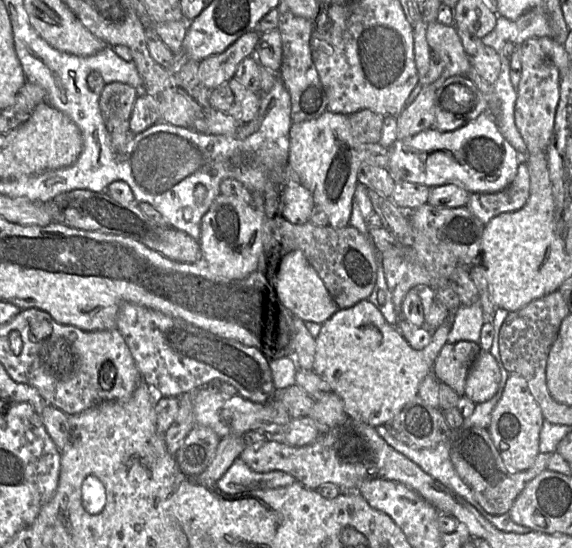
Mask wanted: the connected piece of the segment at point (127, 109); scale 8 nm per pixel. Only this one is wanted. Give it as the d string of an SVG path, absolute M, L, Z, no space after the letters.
M122 82L105 84L99 95L99 108L105 121L118 117L128 121L139 90Z

